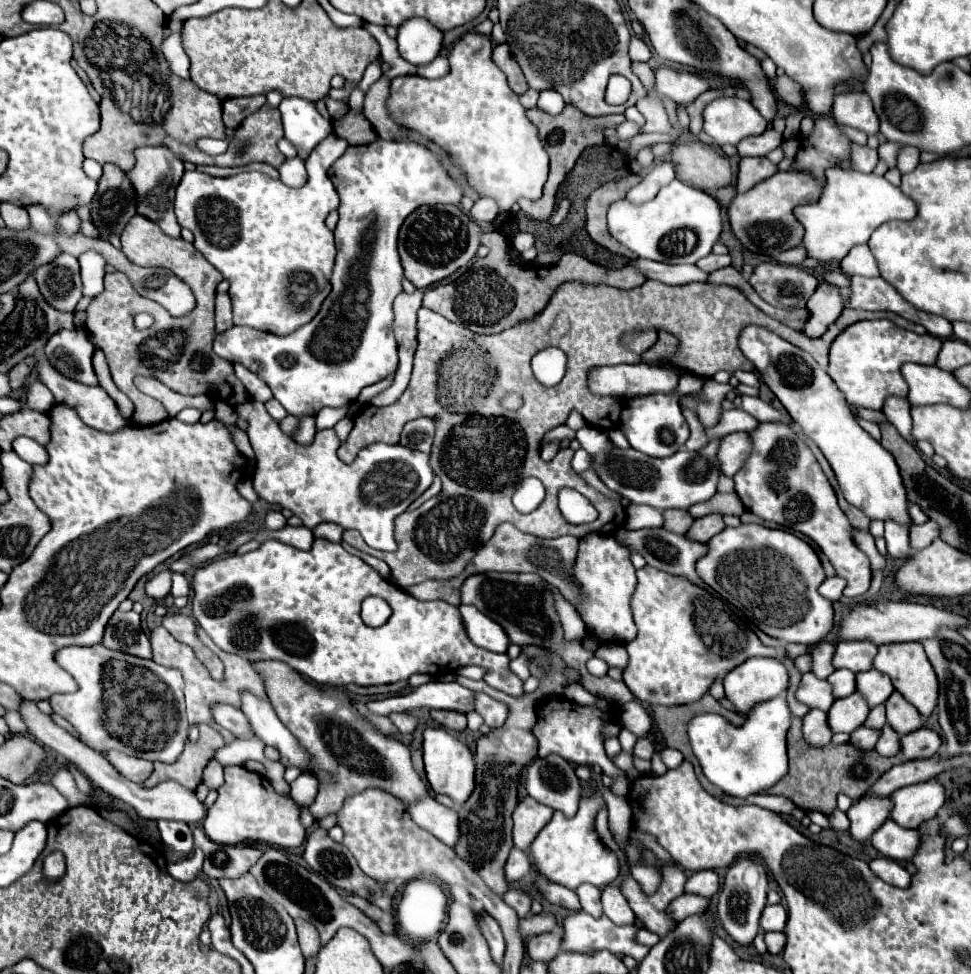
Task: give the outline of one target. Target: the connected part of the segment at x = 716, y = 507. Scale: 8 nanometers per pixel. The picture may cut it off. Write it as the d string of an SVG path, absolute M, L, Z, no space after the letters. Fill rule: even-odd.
M716 493L710 501L696 503L694 507L690 507L688 513L694 519L704 517L708 513L722 513L722 515L738 515L740 517L744 513L744 505L740 503L740 497L736 493Z

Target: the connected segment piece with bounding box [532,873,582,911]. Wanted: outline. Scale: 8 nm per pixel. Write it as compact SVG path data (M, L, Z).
M532 873L532 875L534 875L534 879L538 881L538 885L540 885L544 897L546 897L550 903L554 903L554 905L558 905L558 907L564 907L564 909L568 909L568 911L580 911L580 909L582 909L582 907L580 907L580 901L578 901L578 895L576 895L572 889L566 889L566 887L562 887L562 885L556 885L556 883L550 883L550 881L546 881L544 877L540 877L538 873Z

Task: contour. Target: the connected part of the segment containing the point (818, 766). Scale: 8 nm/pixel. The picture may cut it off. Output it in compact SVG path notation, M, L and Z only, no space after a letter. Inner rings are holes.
M798 717L792 719L792 727L788 729L788 757L790 771L778 781L768 793L784 795L794 801L796 807L804 811L820 811L828 815L836 807L836 795L844 793L852 799L860 799L888 769L900 765L900 757L880 757L876 751L860 751L852 745L826 745L826 747L810 747L802 739L802 721Z

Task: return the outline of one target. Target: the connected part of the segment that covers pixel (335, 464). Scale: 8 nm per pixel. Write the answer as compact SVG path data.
M248 401L236 407L236 413L248 421L246 433L256 453L252 487L260 499L290 509L308 529L320 523L336 523L344 529L356 529L374 549L396 551L394 519L404 513L434 479L426 453L402 445L376 443L362 449L358 457L346 465L336 457L340 441L334 429L318 431L310 445L300 445L280 431L278 423L264 409L264 403Z

